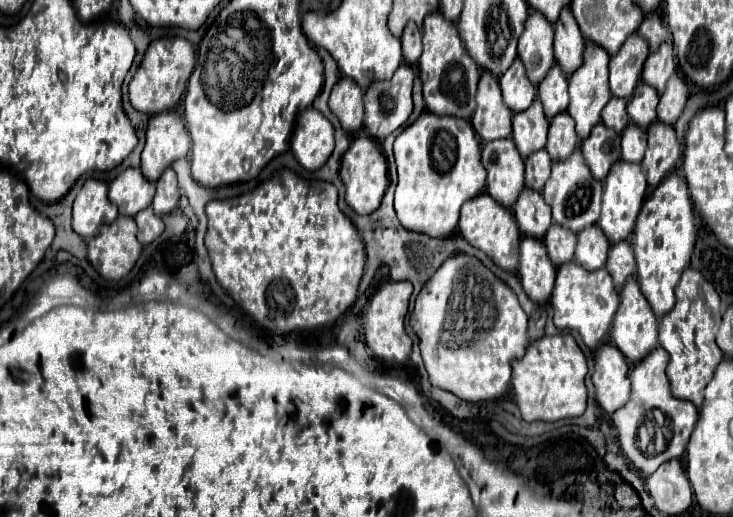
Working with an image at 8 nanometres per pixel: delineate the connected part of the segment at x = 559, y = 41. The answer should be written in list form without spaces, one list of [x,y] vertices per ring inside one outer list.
[[[568,7],[562,9],[560,19],[554,23],[554,57],[564,73],[570,75],[580,67],[582,51],[584,51],[584,37],[572,11]]]

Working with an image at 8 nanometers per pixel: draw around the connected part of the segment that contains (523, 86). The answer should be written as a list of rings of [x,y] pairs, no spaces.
[[[516,57],[514,63],[510,65],[510,69],[500,77],[500,87],[502,87],[506,105],[510,105],[510,109],[514,109],[514,113],[528,109],[536,97],[536,87],[528,79],[520,57]]]

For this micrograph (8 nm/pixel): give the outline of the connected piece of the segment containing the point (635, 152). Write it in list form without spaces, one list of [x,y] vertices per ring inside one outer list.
[[[628,125],[622,131],[622,159],[628,163],[642,163],[648,147],[648,133],[638,125]]]

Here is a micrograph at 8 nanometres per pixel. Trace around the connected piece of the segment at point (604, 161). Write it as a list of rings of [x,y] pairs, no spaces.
[[[600,123],[582,141],[582,151],[592,175],[602,181],[608,175],[610,165],[620,159],[620,135]]]

